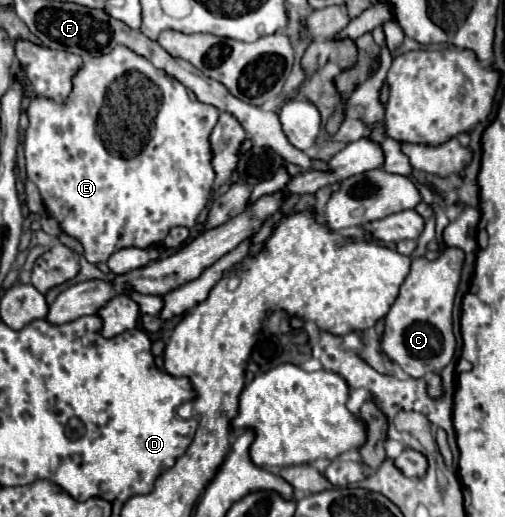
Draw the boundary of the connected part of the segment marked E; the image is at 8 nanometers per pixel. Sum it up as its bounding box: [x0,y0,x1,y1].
[24,46,218,264]

